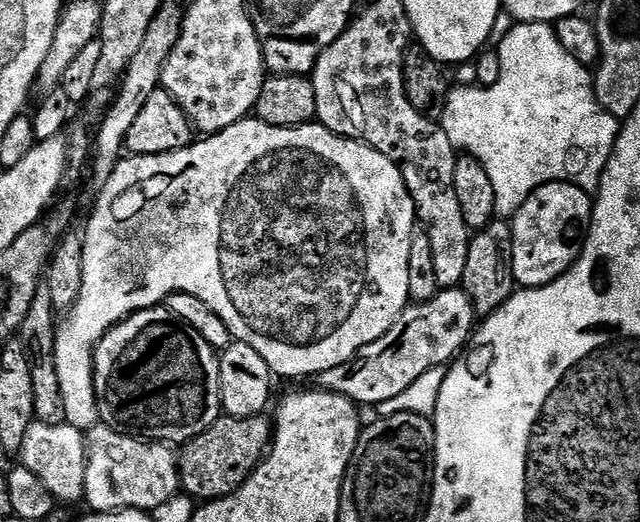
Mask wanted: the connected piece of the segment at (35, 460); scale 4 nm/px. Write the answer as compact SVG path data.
M34 422L24 436L24 445L20 452L21 466L32 469L36 477L52 493L52 497L59 503L83 502L86 493L86 435L64 422L60 425Z

